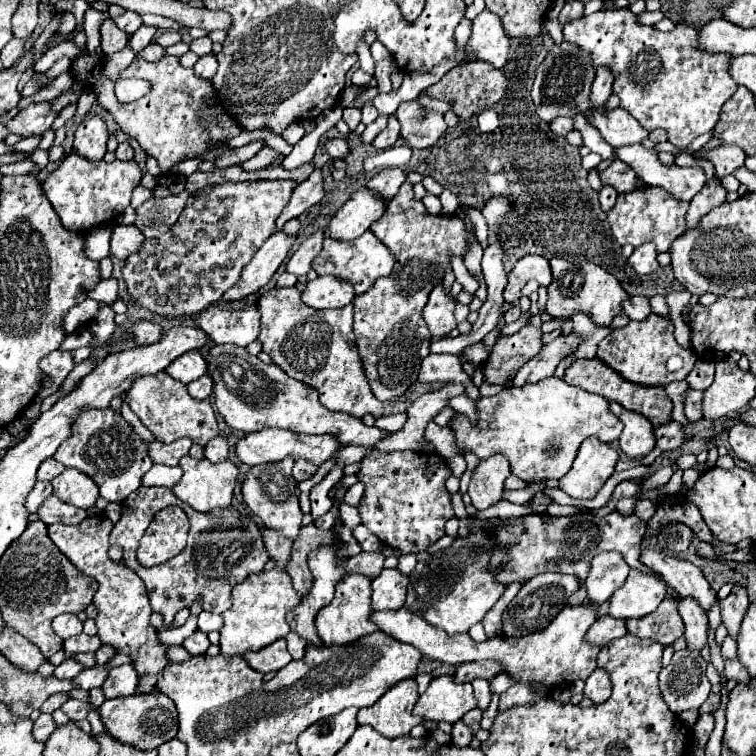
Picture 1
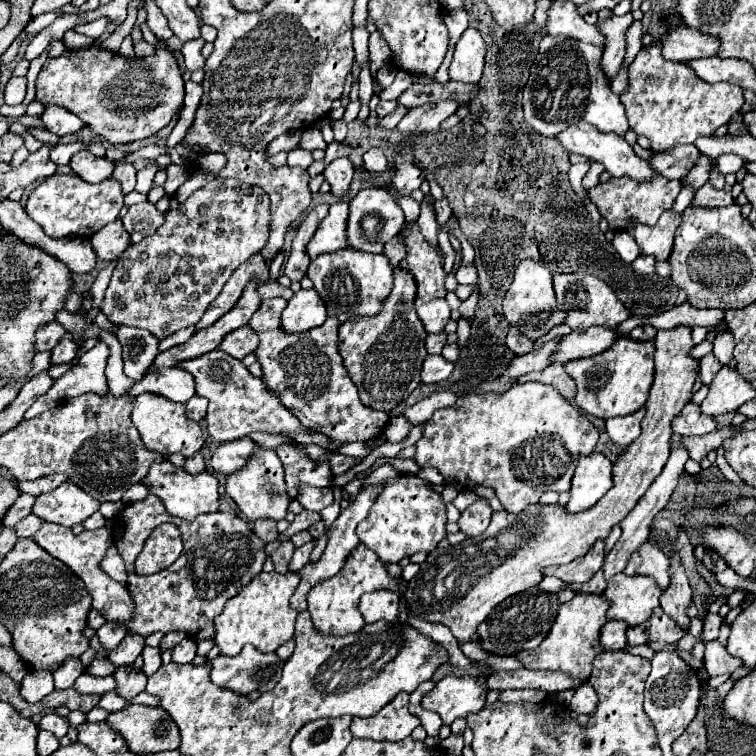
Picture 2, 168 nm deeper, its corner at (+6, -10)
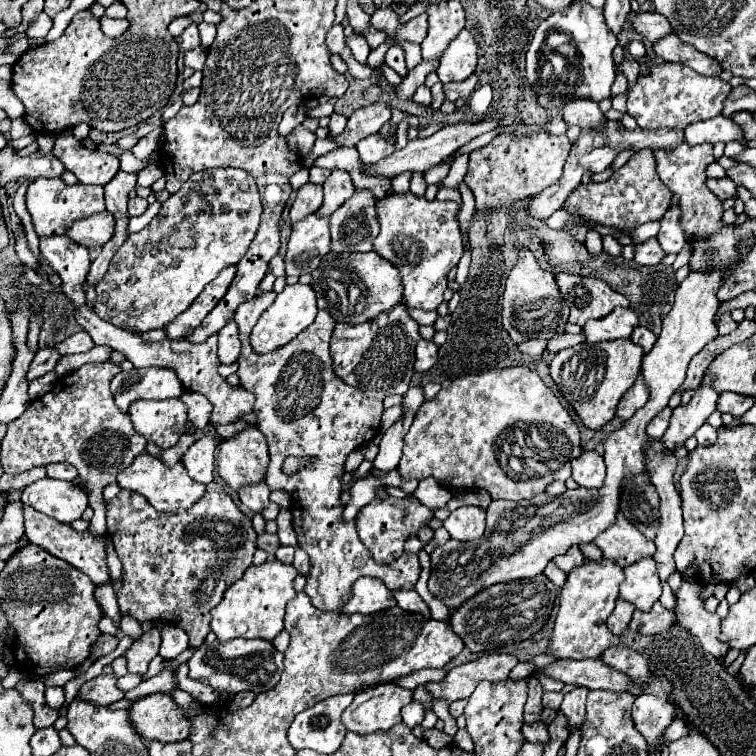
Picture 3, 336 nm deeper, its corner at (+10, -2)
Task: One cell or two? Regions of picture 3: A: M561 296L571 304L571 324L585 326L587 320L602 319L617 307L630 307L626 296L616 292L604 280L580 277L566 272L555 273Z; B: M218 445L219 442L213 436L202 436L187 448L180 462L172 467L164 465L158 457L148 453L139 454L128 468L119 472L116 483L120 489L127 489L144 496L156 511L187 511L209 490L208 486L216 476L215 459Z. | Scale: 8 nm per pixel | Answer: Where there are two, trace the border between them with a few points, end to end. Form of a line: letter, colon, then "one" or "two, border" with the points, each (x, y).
A: one
B: two, border (180, 462), (184, 470), (192, 478), (207, 486)

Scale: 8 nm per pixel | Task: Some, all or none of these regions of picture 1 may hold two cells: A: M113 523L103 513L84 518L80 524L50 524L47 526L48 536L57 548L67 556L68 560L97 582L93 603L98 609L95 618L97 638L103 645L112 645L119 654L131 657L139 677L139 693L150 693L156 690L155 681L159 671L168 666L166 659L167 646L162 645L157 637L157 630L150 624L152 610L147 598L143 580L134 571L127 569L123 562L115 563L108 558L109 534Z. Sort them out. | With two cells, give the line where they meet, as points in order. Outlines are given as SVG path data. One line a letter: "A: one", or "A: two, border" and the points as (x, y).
A: one

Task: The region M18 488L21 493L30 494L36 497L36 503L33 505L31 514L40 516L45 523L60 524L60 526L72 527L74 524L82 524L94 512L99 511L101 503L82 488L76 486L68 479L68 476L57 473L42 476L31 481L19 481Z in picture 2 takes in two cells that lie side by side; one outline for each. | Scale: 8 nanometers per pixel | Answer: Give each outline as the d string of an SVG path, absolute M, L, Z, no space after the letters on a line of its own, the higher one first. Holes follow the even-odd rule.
M49 474L49 476L36 478L36 480L19 481L18 488L20 488L21 493L38 497L40 494L51 492L66 481L68 481L68 476L64 474Z
M69 479L51 492L36 497L31 514L40 516L45 523L72 527L82 524L94 512L99 511L101 503Z

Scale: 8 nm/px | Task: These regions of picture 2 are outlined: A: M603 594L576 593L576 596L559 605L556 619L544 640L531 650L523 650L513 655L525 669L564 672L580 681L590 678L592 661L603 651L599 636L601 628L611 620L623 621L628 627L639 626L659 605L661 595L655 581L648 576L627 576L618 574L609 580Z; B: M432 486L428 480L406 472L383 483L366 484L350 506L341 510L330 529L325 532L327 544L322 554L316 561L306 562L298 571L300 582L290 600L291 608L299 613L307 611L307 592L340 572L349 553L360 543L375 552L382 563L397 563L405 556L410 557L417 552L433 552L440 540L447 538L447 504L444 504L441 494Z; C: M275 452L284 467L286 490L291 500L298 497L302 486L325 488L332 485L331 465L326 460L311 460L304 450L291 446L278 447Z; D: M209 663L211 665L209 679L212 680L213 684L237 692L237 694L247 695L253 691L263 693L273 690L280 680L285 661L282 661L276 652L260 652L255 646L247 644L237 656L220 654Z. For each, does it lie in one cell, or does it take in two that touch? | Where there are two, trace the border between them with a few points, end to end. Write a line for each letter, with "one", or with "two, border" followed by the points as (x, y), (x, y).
A: two, border (603, 594), (608, 601), (608, 607), (605, 611), (608, 620)
B: two, border (383, 483), (381, 489), (372, 500), (367, 514), (355, 527), (355, 534), (361, 542)
C: one
D: one

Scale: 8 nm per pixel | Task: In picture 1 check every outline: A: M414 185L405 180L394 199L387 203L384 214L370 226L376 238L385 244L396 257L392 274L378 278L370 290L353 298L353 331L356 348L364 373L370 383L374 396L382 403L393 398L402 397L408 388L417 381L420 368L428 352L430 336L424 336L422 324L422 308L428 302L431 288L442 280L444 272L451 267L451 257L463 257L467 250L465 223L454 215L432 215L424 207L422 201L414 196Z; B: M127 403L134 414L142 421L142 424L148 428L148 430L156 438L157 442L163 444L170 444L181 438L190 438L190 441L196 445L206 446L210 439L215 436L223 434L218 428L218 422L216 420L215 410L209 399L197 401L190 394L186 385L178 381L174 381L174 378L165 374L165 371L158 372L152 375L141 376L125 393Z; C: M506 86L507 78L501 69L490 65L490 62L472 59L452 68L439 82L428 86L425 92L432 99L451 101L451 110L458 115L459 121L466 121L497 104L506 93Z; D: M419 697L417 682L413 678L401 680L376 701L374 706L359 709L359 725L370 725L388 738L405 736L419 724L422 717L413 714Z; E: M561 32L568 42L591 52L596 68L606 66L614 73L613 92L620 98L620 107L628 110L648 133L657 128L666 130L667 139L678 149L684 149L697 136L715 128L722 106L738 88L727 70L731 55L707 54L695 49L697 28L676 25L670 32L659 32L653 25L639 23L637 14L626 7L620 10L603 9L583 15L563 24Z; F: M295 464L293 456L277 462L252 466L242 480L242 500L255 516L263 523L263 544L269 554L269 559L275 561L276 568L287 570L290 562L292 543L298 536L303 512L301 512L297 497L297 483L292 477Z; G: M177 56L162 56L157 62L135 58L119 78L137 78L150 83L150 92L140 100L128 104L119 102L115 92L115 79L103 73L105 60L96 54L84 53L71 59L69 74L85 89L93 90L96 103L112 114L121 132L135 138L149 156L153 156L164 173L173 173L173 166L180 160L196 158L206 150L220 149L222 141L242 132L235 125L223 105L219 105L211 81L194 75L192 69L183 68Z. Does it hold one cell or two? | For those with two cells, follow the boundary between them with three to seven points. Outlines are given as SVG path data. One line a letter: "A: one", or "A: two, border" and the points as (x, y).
A: one
B: one
C: one
D: one
E: one
F: two, border (263, 528), (275, 529), (292, 541)
G: one

